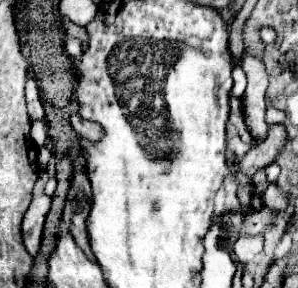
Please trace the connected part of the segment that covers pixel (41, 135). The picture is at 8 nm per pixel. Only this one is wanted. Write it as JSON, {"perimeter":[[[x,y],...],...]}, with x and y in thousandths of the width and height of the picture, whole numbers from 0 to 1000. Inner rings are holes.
{"perimeter":[[[107,420],[107,462],[101,469],[121,497],[161,497],[154,455],[161,455],[161,441],[154,441],[148,420]]]}

